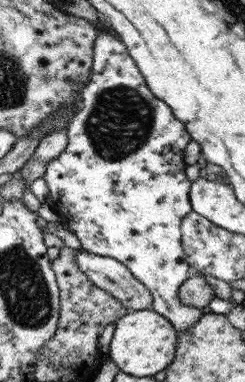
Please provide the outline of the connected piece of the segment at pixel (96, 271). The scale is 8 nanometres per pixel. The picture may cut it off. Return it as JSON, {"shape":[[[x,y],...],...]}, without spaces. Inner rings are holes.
{"shape":[[[81,249],[75,255],[75,262],[89,282],[115,298],[127,312],[152,307],[152,298],[147,288],[136,280],[124,264],[114,258],[91,254]]]}

